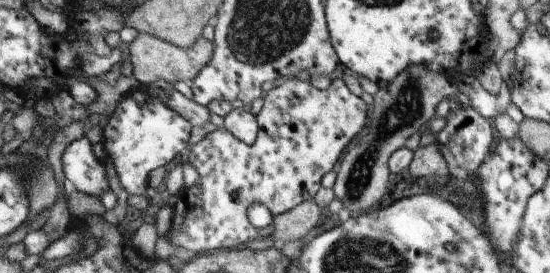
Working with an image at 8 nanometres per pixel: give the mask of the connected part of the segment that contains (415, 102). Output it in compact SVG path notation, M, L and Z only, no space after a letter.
M409 65L388 87L375 93L373 111L367 115L365 128L353 137L344 150L333 185L335 197L343 203L343 208L347 209L352 217L373 209L384 195L390 192L391 185L387 182L390 176L389 157L397 149L404 147L409 137L425 130L429 120L435 117L437 103L449 95L458 95L462 106L472 107L469 97L459 92L457 83L452 83L443 73L429 71L425 65Z

